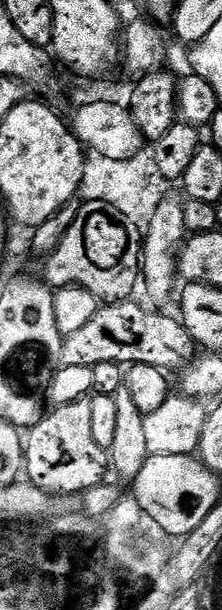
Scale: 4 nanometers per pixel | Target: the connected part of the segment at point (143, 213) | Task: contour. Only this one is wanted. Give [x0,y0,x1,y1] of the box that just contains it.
[79,149,168,225]

